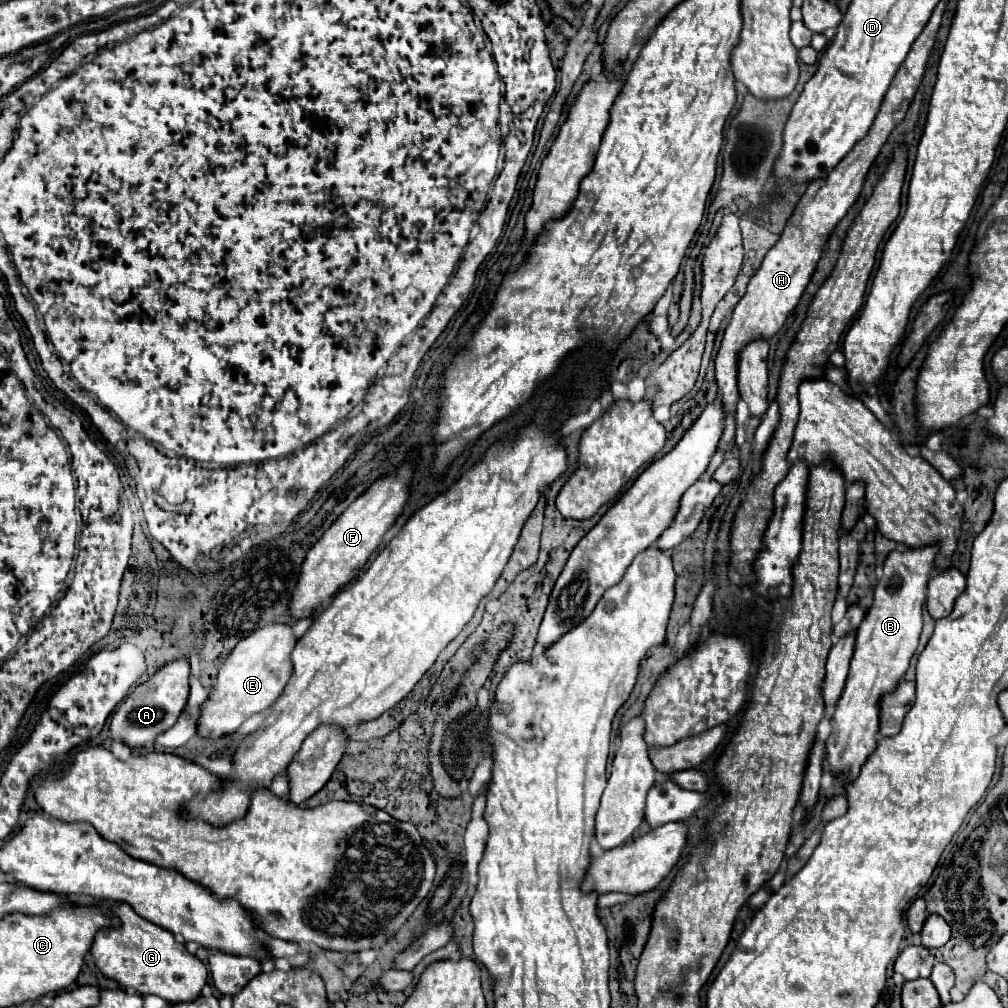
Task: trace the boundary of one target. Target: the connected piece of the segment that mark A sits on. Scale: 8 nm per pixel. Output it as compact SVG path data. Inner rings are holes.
M176 659L164 665L146 683L140 683L112 715L110 737L126 743L134 751L144 749L146 741L156 741L160 733L168 731L176 723L180 711L184 709L188 699L188 677L190 677L190 663L186 659Z

